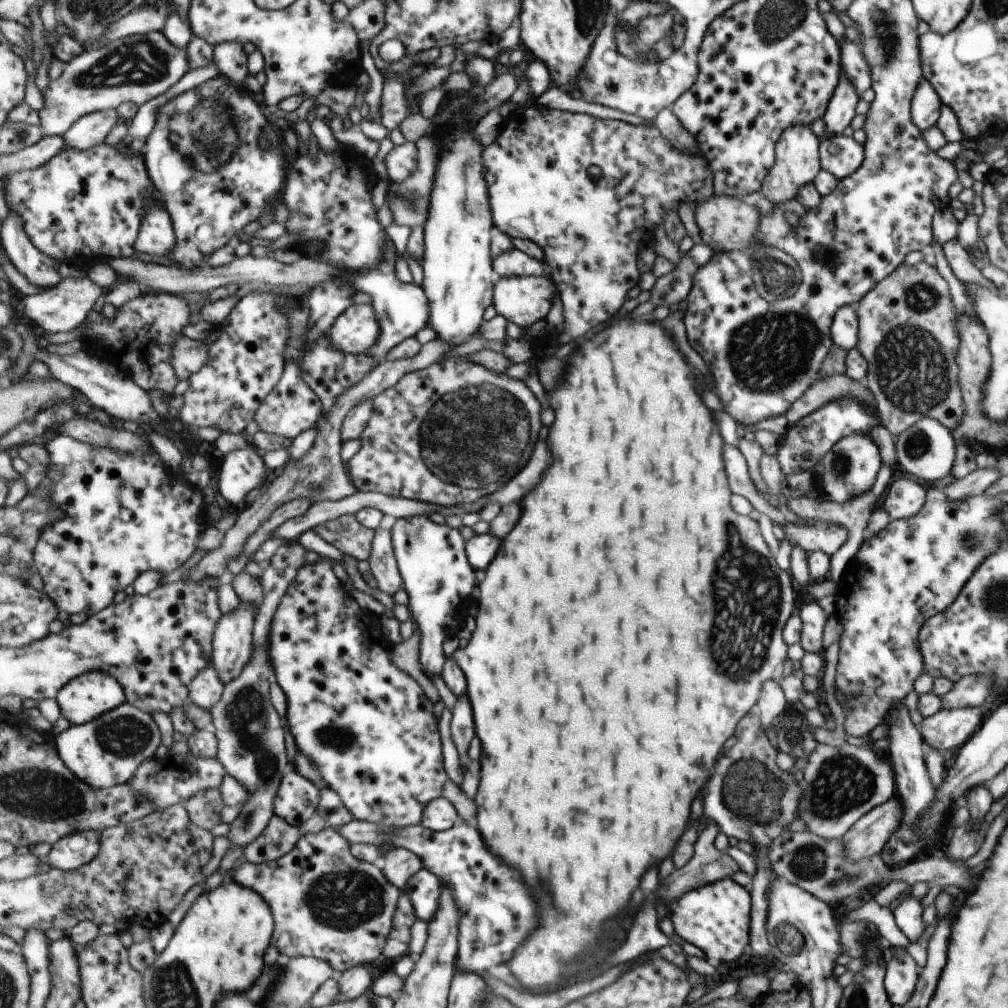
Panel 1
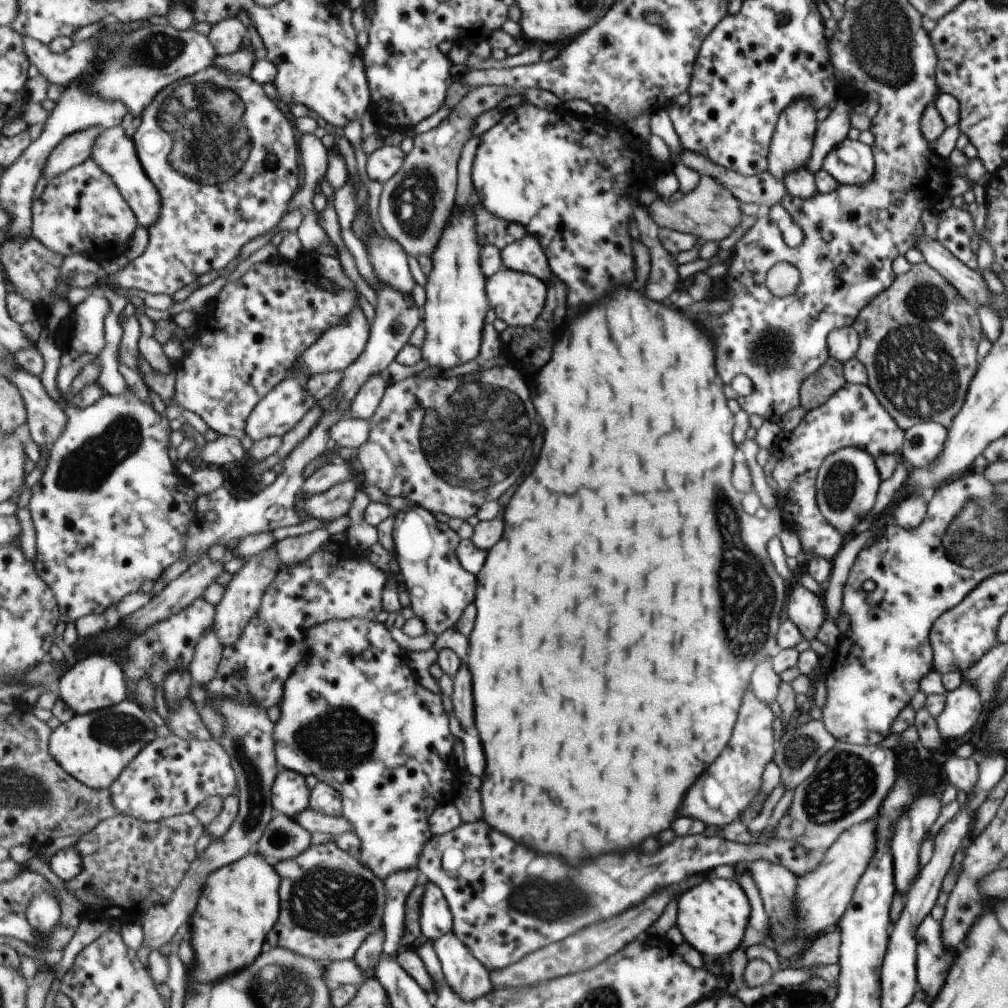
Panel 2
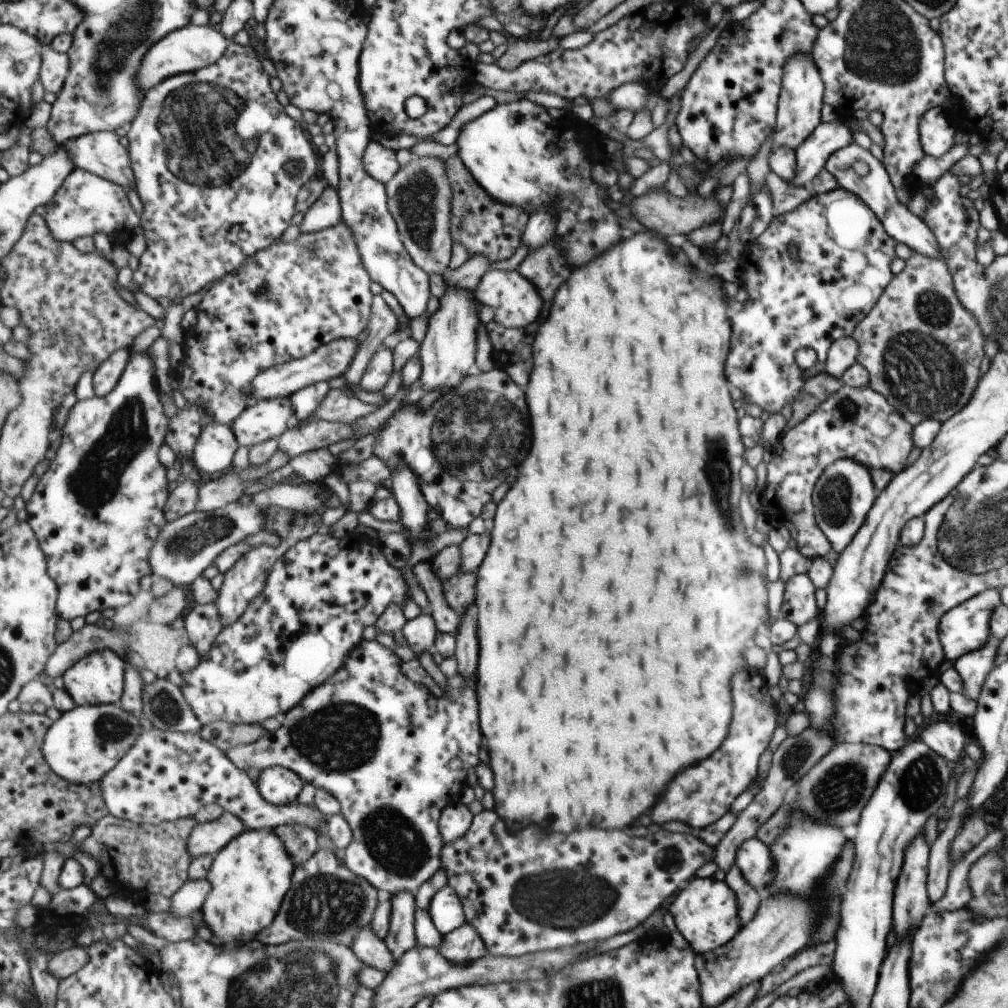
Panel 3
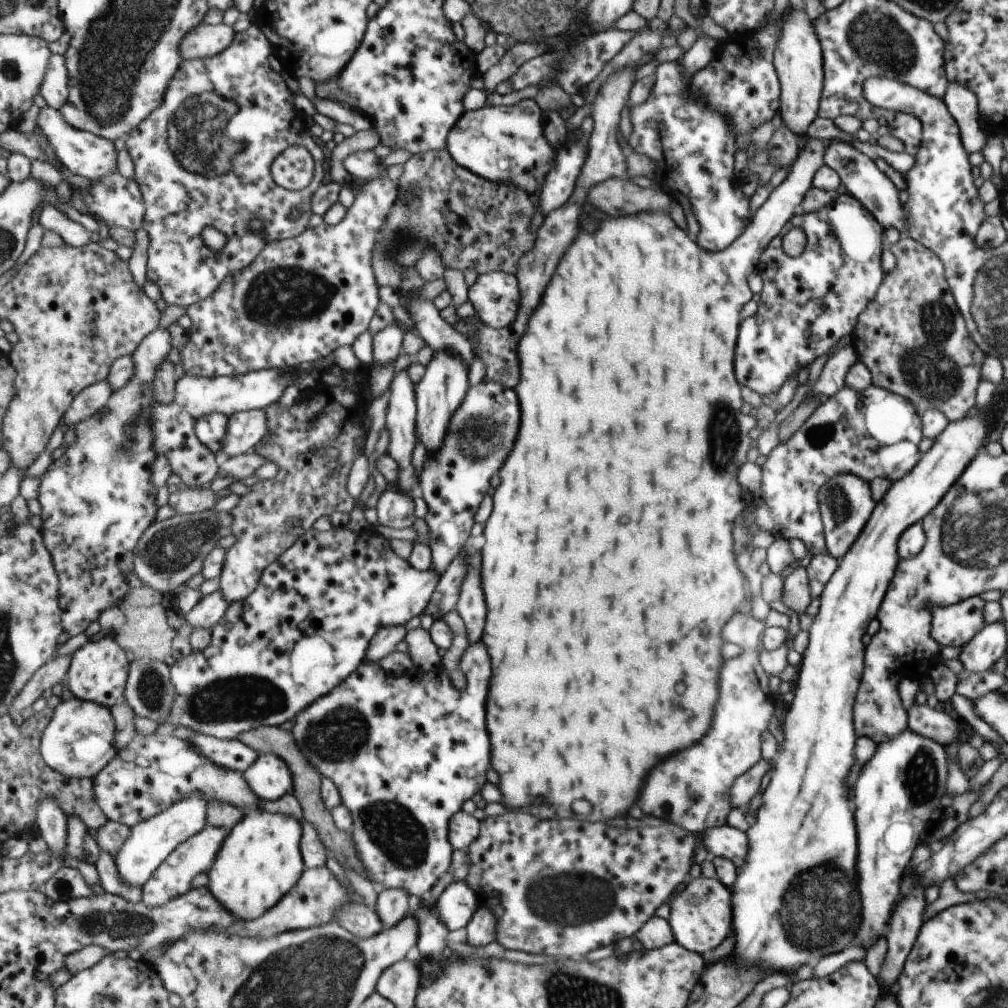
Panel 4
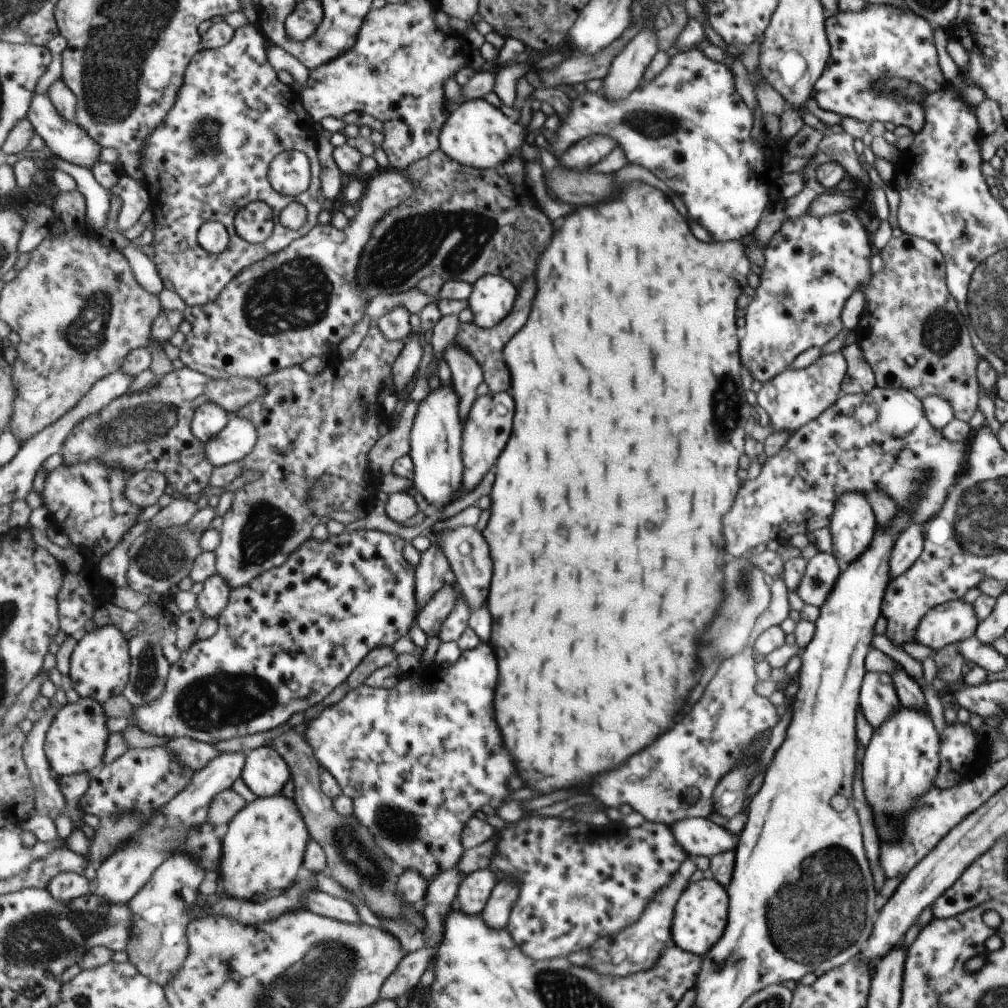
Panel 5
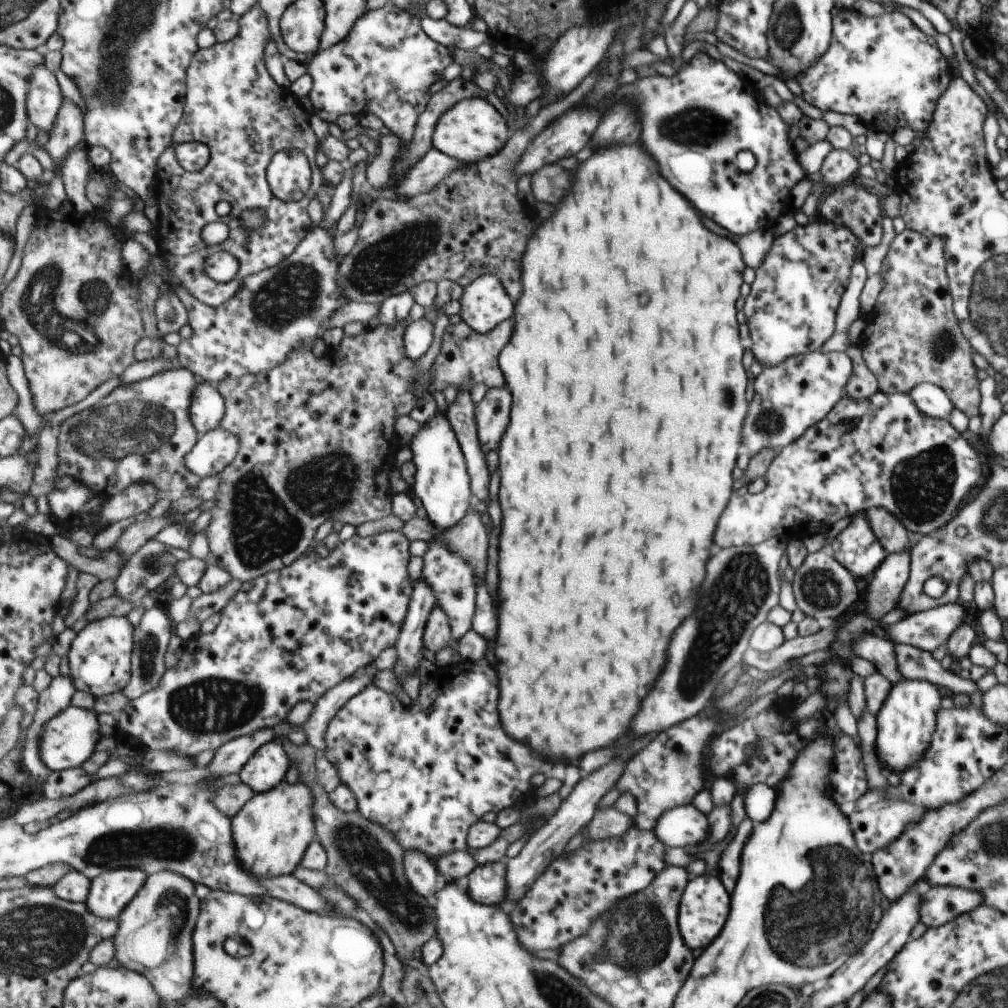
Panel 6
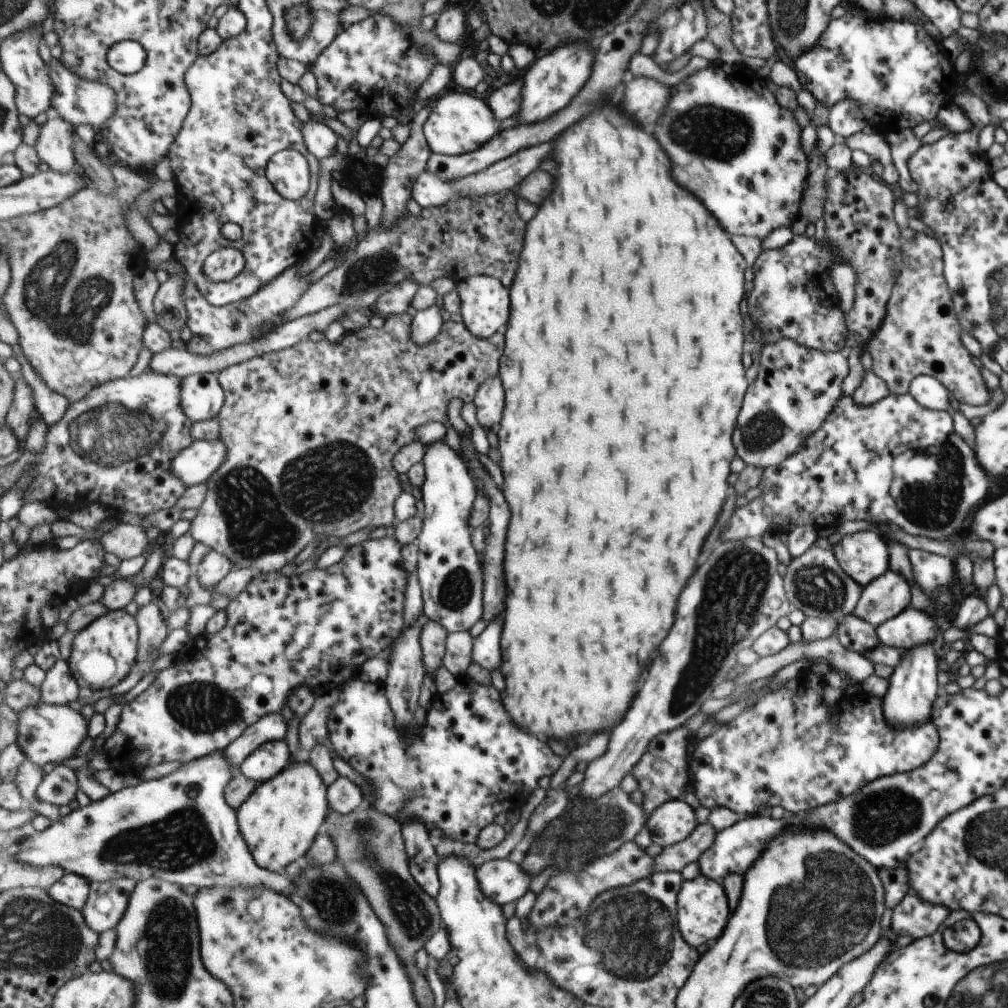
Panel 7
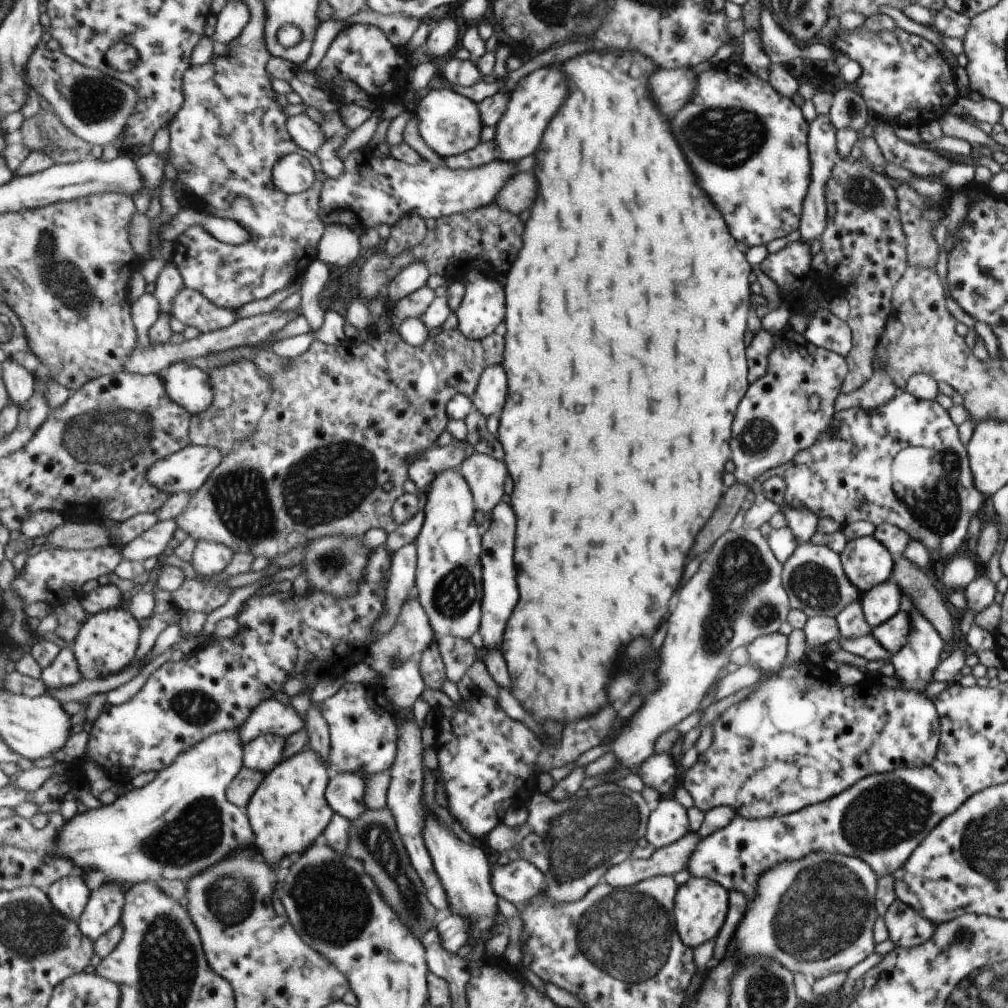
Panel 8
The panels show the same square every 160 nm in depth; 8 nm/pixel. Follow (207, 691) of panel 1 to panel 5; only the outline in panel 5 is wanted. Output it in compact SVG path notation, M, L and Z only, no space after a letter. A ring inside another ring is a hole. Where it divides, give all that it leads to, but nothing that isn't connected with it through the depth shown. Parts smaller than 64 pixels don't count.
M213 574L212 578L205 580L204 589L198 594L198 606L201 606L206 618L219 619L229 604L232 590L219 574Z

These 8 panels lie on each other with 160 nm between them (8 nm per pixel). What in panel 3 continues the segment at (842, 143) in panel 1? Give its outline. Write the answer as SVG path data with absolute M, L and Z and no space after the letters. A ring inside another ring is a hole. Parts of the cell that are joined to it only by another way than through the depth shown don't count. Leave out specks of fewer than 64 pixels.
M851 142L830 154L824 164L824 169L829 171L833 178L836 178L836 182L841 188L858 196L873 211L873 214L876 214L884 230L896 239L897 243L902 242L913 252L927 258L944 260L941 258L942 254L935 235L922 219L911 214L907 207L898 201L897 194L895 194L882 163L873 157L867 149Z

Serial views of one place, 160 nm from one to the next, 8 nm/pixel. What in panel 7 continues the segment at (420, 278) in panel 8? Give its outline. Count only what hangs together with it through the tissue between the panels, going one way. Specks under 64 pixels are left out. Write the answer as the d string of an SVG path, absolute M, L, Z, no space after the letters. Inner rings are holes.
M409 279L398 284L393 290L382 294L376 304L379 314L383 314L386 320L390 316L407 312L420 286L414 279Z

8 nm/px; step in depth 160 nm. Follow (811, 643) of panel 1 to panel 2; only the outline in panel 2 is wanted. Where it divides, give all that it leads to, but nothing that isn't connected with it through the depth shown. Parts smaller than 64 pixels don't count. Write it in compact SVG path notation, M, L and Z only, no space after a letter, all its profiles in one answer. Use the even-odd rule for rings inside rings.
M795 579L792 592L789 593L786 618L793 621L803 639L811 642L823 622L824 613L821 597L809 592Z

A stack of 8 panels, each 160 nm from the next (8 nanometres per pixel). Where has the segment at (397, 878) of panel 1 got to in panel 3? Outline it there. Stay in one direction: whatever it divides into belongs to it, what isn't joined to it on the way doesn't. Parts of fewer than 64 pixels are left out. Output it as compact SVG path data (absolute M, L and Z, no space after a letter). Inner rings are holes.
M397 891L389 900L396 907L396 913L392 915L392 925L385 941L399 962L409 950L417 946L415 914L418 906L416 895L411 891Z

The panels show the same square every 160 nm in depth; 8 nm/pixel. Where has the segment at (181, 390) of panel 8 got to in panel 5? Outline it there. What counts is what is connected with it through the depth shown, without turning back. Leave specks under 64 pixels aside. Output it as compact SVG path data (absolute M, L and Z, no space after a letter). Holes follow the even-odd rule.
M205 402L197 408L192 428L193 434L204 444L215 438L229 424L231 414L215 402Z

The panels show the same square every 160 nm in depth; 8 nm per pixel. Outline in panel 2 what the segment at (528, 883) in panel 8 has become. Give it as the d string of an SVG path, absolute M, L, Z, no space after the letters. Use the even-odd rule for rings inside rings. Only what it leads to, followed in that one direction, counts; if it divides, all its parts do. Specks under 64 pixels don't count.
M427 883L421 903L422 934L429 941L439 940L453 932L454 918L448 898L435 883Z

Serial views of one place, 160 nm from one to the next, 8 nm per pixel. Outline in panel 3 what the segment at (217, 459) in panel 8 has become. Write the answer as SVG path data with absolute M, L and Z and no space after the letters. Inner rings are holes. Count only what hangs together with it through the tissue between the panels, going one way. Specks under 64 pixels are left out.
M291 398L255 402L232 426L241 446L251 449L269 439L279 438L295 423L296 406Z

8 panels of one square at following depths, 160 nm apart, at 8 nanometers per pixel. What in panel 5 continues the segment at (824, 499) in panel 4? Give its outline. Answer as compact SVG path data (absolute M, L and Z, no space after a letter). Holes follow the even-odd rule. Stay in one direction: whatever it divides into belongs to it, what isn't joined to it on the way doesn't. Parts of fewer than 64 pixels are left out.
M849 491L836 498L828 529L831 552L841 568L867 548L875 527L876 517L867 495Z

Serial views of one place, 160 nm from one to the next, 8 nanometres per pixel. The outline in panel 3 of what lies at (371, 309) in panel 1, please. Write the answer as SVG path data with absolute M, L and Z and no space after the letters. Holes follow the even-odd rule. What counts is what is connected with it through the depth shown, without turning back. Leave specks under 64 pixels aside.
M356 338L335 339L329 342L329 344L320 346L319 349L310 355L266 370L264 373L257 375L256 380L253 381L254 389L250 395L250 404L269 399L289 398L293 393L310 384L343 377L349 370L351 363L355 360L359 347L359 340Z

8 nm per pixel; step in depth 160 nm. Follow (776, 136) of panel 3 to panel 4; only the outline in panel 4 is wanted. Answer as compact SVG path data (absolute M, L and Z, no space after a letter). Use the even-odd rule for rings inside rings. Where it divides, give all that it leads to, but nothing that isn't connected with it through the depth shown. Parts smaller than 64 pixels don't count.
M789 7L784 16L780 40L773 54L773 64L779 78L779 116L787 130L795 136L807 134L808 126L817 118L823 84L822 52L805 12Z

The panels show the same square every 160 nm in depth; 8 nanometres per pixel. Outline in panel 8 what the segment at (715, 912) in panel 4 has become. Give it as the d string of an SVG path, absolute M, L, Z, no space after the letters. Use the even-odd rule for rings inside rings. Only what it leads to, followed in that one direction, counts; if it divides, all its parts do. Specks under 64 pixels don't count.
M689 877L677 890L677 930L685 938L685 946L699 946L705 941L715 939L724 921L727 920L728 890L712 879Z

